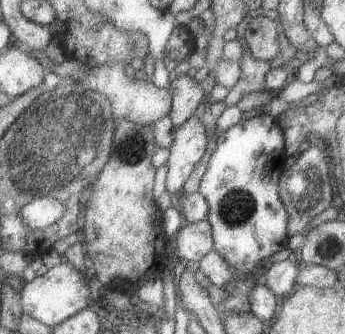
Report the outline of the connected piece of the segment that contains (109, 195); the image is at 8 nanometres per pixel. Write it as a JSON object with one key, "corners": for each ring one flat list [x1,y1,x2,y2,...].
{"corners":[[125,120,120,122,120,127,118,127,116,135,116,147,113,151,113,157,111,161,105,166,103,173,99,176,96,181,94,188,92,188,92,193,88,198,86,207,86,235,87,242,86,248,88,249,88,256,91,258,95,266,97,267,99,280,109,289,119,289,131,294,138,294,142,287,145,287,151,280,162,279,163,275,166,275,166,267,170,267,170,261,172,261,171,250,168,244,170,244,170,238,166,237,166,231,164,231,164,213,162,209,156,205,154,201,154,187,156,187,156,173,158,169,155,164,155,155,160,145,157,141,157,136,155,135,156,125,151,124,150,126,142,126,133,123,133,120]]}

